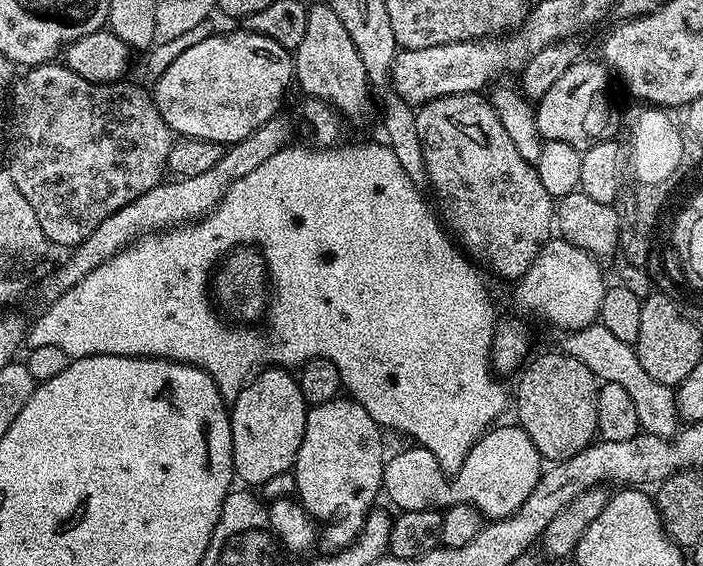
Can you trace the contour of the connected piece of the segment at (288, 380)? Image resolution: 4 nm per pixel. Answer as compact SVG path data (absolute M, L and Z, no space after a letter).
M265 366L255 373L249 379L248 383L244 385L244 388L238 394L236 400L231 401L230 415L232 417L232 471L235 479L240 480L241 485L252 486L248 484L255 484L255 486L261 486L268 482L270 478L275 478L278 474L283 472L291 472L296 467L296 459L298 458L298 450L302 446L302 434L306 434L306 418L308 417L308 409L310 405L302 398L302 390L300 389L299 379L289 369L281 368L279 366Z

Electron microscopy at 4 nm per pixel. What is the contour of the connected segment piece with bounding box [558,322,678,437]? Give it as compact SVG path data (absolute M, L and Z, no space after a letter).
M600 323L588 324L562 336L559 349L568 356L578 358L586 370L590 370L597 381L605 384L623 386L634 402L634 411L640 419L641 429L649 436L675 436L678 431L678 413L676 411L676 393L671 387L650 378L642 362L638 362L638 354L633 345L621 342L616 335L610 334L606 326Z

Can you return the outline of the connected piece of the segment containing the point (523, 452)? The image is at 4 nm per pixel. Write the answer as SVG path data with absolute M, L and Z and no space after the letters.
M501 423L499 426L485 432L472 445L470 462L454 473L449 479L452 480L449 484L444 481L447 480L446 473L440 469L438 458L434 458L434 454L430 450L419 446L408 446L412 448L404 448L401 452L394 453L393 456L391 453L384 462L384 473L380 483L383 495L385 497L388 495L389 502L400 512L443 510L452 507L453 504L473 504L480 512L481 517L487 518L489 521L506 518L520 508L522 502L526 502L530 490L534 490L534 486L540 481L542 471L542 458L534 446L534 442L530 442L530 434L526 434L526 430L522 430L519 423L511 423Z

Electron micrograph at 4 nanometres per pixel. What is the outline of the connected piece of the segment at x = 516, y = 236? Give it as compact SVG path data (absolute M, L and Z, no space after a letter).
M467 92L434 98L419 105L416 121L418 138L422 142L422 158L426 160L428 184L436 191L441 206L448 211L448 220L460 235L459 243L469 244L476 251L475 259L485 260L498 275L511 282L519 281L554 236L554 197L546 194L535 167L518 154L518 146L514 146L496 109L483 95Z

